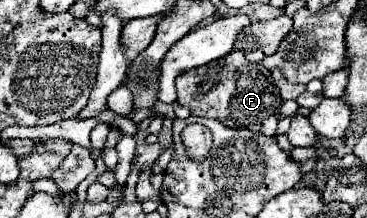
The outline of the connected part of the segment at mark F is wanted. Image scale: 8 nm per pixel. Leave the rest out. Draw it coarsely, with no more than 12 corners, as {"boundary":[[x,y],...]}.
{"boundary":[[237,50],[175,82],[193,116],[275,136],[273,76]]}

